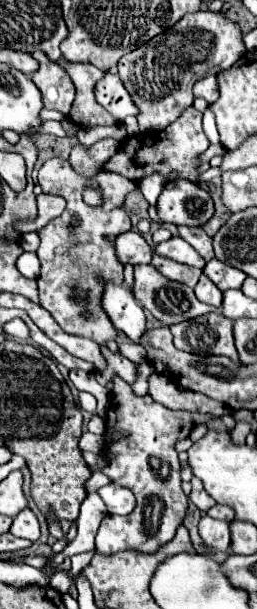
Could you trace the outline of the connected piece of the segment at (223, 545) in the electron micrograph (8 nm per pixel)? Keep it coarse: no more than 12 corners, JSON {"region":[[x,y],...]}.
{"region":[[203,515],[199,535],[213,551],[229,549],[229,523]]}

